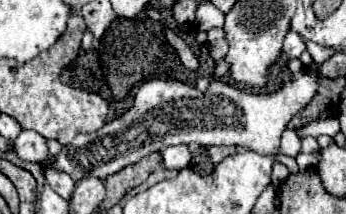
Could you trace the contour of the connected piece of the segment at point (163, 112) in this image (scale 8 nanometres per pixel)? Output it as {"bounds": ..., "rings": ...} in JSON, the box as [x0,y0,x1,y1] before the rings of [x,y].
{"bounds":[55,73,319,181],"rings":[[[301,73],[291,83],[283,85],[277,93],[245,93],[231,85],[211,81],[207,93],[181,81],[145,81],[127,113],[105,123],[97,133],[77,135],[71,145],[55,159],[55,167],[69,173],[73,181],[81,181],[87,175],[105,179],[139,159],[161,151],[169,145],[235,145],[247,147],[259,155],[277,155],[281,133],[291,117],[307,107],[319,87],[315,73]]]}

